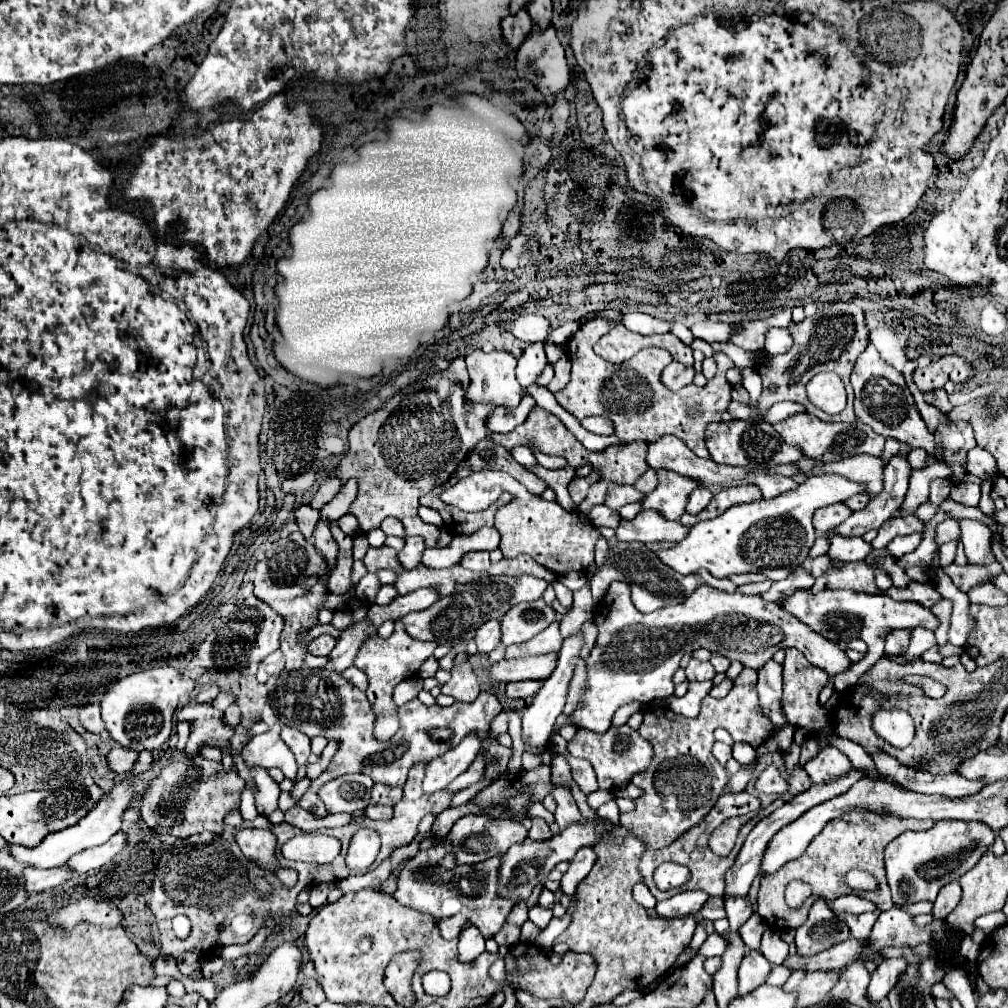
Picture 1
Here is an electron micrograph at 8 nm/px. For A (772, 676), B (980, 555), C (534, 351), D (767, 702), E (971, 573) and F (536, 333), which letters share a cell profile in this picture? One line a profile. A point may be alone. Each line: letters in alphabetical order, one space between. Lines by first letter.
A D
B
C
E
F

